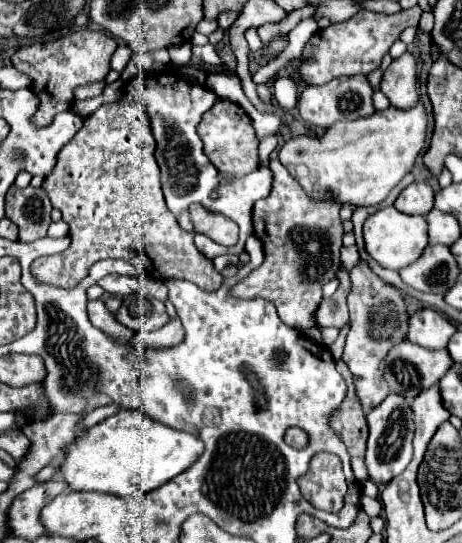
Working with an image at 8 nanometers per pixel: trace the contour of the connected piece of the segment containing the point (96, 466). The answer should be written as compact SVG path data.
M120 410L92 426L78 442L68 446L60 472L72 490L94 490L116 496L146 496L174 476L186 472L204 454L198 436L174 430L138 410Z

